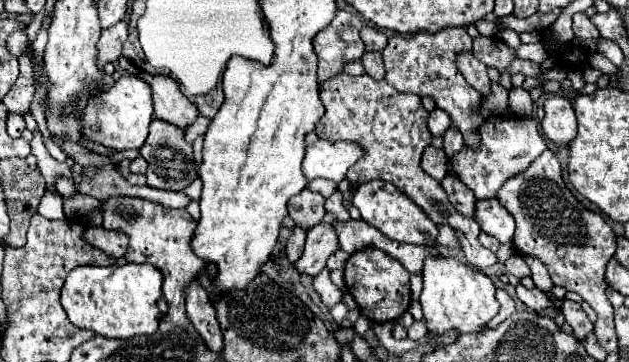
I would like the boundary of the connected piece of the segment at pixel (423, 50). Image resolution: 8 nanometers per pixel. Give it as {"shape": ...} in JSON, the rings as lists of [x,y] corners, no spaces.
{"shape":[[[465,28],[441,30],[441,34],[433,34],[433,38],[429,38],[429,34],[415,34],[413,38],[393,36],[389,38],[389,44],[383,50],[383,62],[387,70],[385,80],[389,86],[417,96],[431,96],[437,108],[445,110],[453,126],[463,134],[463,144],[477,150],[481,142],[479,128],[481,122],[485,122],[485,116],[481,116],[483,96],[473,86],[469,86],[457,70],[457,56],[469,52],[471,46],[473,38],[467,34]]]}

